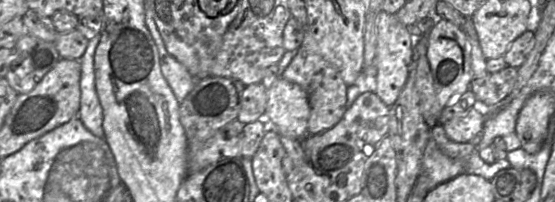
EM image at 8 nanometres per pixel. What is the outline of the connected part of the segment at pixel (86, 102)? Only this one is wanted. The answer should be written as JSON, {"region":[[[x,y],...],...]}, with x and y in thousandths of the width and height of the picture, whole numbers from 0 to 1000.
{"region":[[[180,163],[162,193],[150,277],[144,292],[144,535],[139,584],[169,668],[187,683],[186,545],[180,515],[173,436],[169,366],[169,267],[180,203]]]}

